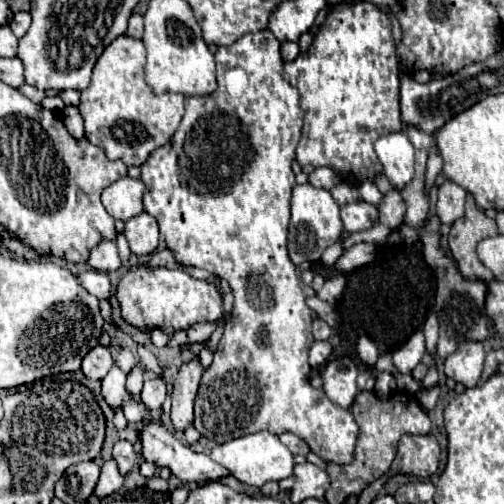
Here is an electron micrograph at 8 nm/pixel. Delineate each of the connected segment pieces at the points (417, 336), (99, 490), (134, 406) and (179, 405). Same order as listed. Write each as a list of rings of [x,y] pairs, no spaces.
[[[414,332],[414,336],[410,336],[410,340],[392,354],[396,370],[400,374],[412,374],[416,364],[420,364],[424,352],[426,352],[424,350],[424,334],[422,332]]]
[[[108,460],[108,462],[104,462],[104,466],[102,466],[100,480],[98,480],[96,488],[94,488],[94,494],[96,494],[98,498],[106,498],[106,496],[118,492],[118,490],[122,488],[122,482],[124,482],[124,478],[120,476],[116,462],[114,462],[114,460]]]
[[[130,400],[130,402],[126,402],[126,404],[122,406],[122,410],[124,410],[124,416],[126,420],[128,420],[128,424],[136,424],[136,422],[140,422],[140,420],[142,420],[144,406],[142,406],[140,402]]]
[[[194,356],[192,360],[186,360],[180,366],[180,372],[174,380],[170,418],[178,432],[182,432],[188,424],[192,424],[192,406],[194,406],[194,398],[198,392],[202,372],[204,372],[204,368],[202,368],[198,356]]]

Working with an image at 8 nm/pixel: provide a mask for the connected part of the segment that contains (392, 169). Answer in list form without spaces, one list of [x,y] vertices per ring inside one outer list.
[[[404,130],[380,136],[374,150],[384,168],[386,178],[396,190],[402,190],[414,176],[414,148]]]

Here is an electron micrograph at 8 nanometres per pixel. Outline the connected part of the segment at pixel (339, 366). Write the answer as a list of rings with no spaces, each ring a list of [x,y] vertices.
[[[336,358],[328,362],[320,370],[320,376],[322,376],[322,390],[334,404],[348,408],[354,402],[358,394],[356,386],[358,368],[350,358]]]

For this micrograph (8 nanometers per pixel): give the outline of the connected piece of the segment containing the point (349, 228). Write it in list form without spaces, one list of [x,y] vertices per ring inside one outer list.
[[[350,202],[342,206],[342,222],[346,232],[362,232],[370,230],[380,216],[380,206],[378,204],[368,204],[368,202]]]

